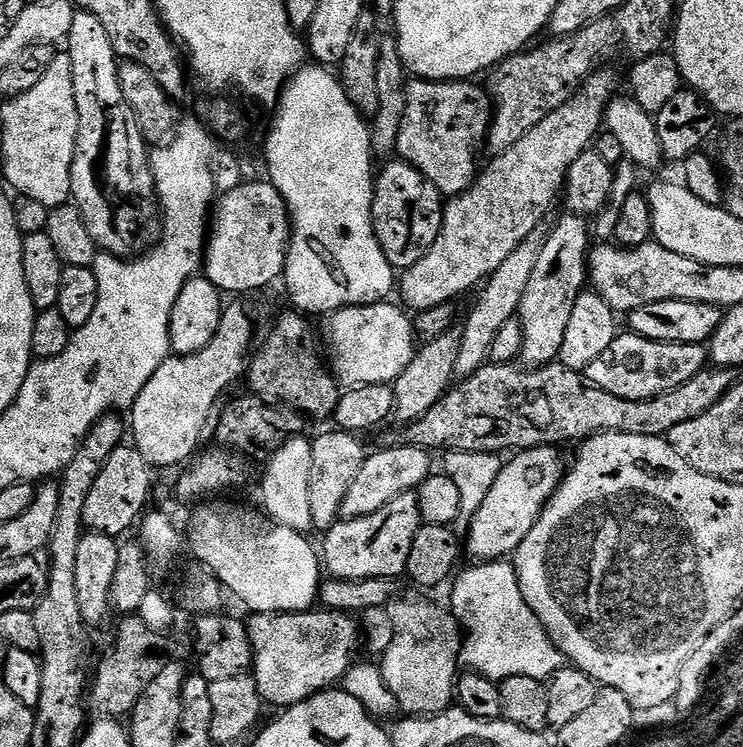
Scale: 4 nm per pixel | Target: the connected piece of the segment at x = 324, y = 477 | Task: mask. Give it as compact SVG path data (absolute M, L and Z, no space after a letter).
M331 430L312 440L310 450L310 518L313 529L323 534L336 525L341 519L342 501L346 498L346 490L350 490L350 482L354 482L354 474L362 470L366 459L364 444L359 435Z

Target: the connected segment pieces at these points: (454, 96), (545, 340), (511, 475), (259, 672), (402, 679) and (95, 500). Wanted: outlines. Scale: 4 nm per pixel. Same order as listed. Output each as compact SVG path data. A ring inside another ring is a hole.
M412 78L404 90L405 106L402 126L398 134L395 155L405 164L414 166L432 185L441 197L451 198L462 194L473 184L478 175L476 151L485 143L488 128L492 125L492 100L487 91L471 79L467 80L421 80Z
M564 214L544 238L544 245L540 247L538 260L534 262L534 270L530 273L530 283L526 285L526 294L522 294L518 319L522 326L522 350L520 360L528 368L543 368L545 364L553 363L557 359L562 346L562 338L565 337L566 326L570 320L570 314L574 311L581 292L585 291L588 279L588 254L590 251L590 224L585 217Z
M556 446L546 448L525 448L511 457L512 461L501 467L490 494L482 502L474 522L466 537L466 552L476 562L504 560L511 557L521 542L534 530L542 510L548 505L548 499L564 480L566 462L560 457L561 449ZM516 456L516 457L515 457Z
M331 610L307 612L258 612L247 617L248 633L252 643L252 672L256 677L258 694L265 705L273 704L276 710L309 700L319 692L339 685L354 663L358 624L347 612Z
M397 598L388 605L387 610L390 614L390 622L394 626L394 642L389 646L388 651L383 653L381 660L384 661L379 661L378 667L384 679L384 685L388 687L390 694L394 694L397 709L412 718L423 718L425 716L434 716L441 712L447 712L453 703L454 693L456 691L456 681L458 679L456 667L461 667L462 664L462 629L456 617L452 615L447 607L439 608L438 605L431 604L428 600L403 600L403 598Z
M122 446L114 450L106 466L102 466L102 474L98 474L90 495L86 497L86 506L82 510L85 529L113 538L120 538L123 532L128 532L131 528L133 531L149 507L147 504L148 495L152 492L152 474L154 468L137 448Z

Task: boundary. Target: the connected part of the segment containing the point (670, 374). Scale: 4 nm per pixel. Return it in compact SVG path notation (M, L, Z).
M631 330L618 334L610 346L582 371L585 380L594 386L618 394L627 400L649 400L674 386L690 382L690 378L703 372L710 360L710 352L703 344L675 344L674 342L654 342L650 338L635 336Z

